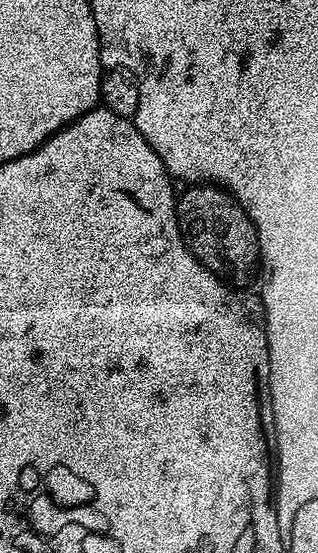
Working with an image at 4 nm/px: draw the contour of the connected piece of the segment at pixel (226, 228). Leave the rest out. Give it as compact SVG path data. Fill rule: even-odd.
M196 183L185 189L176 203L176 222L186 247L221 281L233 287L247 286L244 284L255 273L257 276L261 264L260 240L248 212L227 189L215 183Z

